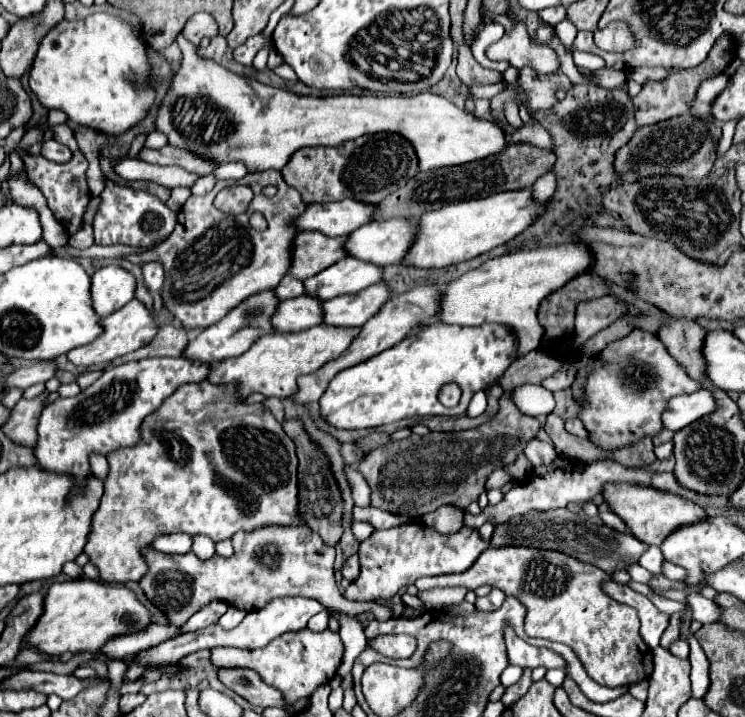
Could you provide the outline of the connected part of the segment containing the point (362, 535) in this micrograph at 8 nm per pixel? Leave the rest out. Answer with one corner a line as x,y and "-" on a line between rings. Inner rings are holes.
354,522
352,524
352,532
354,532
354,536
356,536
356,540
366,540
372,532
374,532
374,526
372,524
368,524
368,522

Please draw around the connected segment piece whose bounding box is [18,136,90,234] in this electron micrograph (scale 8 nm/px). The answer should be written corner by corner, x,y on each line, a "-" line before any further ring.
70,136
66,140
66,144
72,148
74,156
70,162
66,164
56,164
56,162
50,162
42,156
34,156
30,152
22,152
18,150
18,154
22,156
26,168
28,168
28,180
40,188
40,192
44,194
46,202
48,202
48,208
52,210
52,214
56,216
56,220
64,222
68,232
74,234
80,226
82,226
82,216
84,216
84,210
86,210
86,204
90,200
90,192
88,192
88,186
86,186
86,168
88,168
88,160
84,158
84,154
78,150
74,138

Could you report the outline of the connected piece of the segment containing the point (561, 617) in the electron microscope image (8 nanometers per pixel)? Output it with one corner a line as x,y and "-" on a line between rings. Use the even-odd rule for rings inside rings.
506,546
484,550
466,572
420,578
416,580
416,588
464,586
476,590
484,584
500,588
504,594
516,596
526,606
528,636
568,644
582,660
590,678
604,686
630,686
652,674
652,650
638,634
640,620
636,610
610,600
600,588
604,580
610,580
610,574
572,556
550,550

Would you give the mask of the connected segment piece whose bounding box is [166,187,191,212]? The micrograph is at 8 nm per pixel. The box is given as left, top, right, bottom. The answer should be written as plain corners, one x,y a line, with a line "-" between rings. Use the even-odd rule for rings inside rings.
176,187
172,190
172,196
170,196
170,200
166,202
172,210
180,210
182,208
182,204
186,202
186,200
191,196
191,191
189,188
184,187

